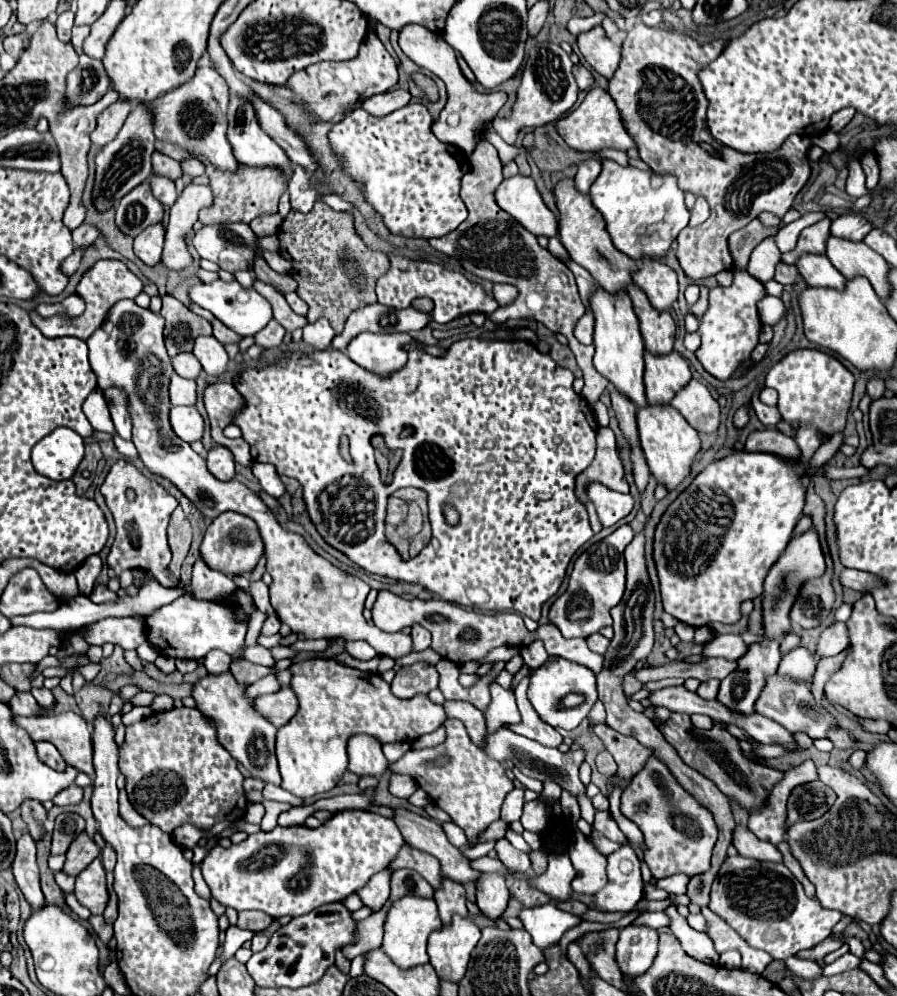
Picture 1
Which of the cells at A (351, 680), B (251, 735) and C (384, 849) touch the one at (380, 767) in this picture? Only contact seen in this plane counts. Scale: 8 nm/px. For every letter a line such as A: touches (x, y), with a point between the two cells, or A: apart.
A: touches (354, 735)
B: apart
C: apart

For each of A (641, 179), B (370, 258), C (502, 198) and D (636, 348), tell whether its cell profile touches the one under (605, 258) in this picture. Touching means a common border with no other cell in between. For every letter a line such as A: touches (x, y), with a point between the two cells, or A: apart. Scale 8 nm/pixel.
A: touches (608, 231)
B: apart
C: touches (557, 227)
D: touches (609, 290)

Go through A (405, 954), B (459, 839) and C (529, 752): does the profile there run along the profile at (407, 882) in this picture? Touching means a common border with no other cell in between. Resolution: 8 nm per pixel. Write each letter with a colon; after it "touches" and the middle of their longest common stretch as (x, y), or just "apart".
A: touches (411, 894)
B: apart
C: apart

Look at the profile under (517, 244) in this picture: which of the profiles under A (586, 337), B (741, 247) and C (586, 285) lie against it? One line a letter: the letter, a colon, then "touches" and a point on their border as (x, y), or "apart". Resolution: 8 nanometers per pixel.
A: touches (574, 327)
B: apart
C: touches (575, 281)

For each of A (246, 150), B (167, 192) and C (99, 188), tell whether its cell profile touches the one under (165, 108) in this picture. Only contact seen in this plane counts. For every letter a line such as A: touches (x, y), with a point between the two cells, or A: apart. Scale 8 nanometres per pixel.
A: touches (226, 131)
B: apart
C: touches (152, 121)

